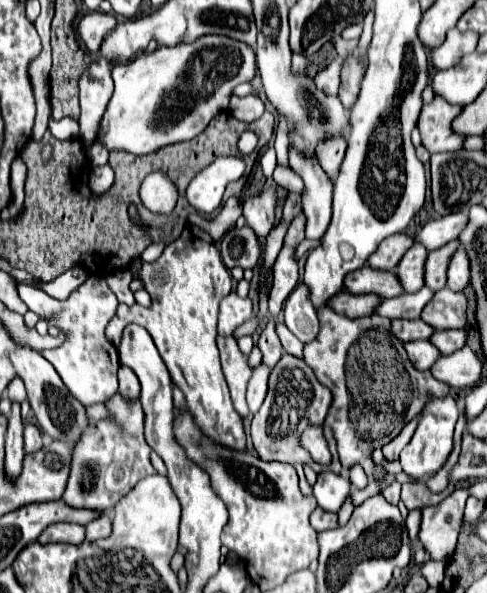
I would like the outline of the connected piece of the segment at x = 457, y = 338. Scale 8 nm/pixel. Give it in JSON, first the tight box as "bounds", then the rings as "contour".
{"bounds":[430,330,466,356],"contour":[[[436,330],[430,336],[430,342],[446,356],[446,354],[452,354],[464,346],[466,332],[464,330],[440,330],[440,332]]]}

